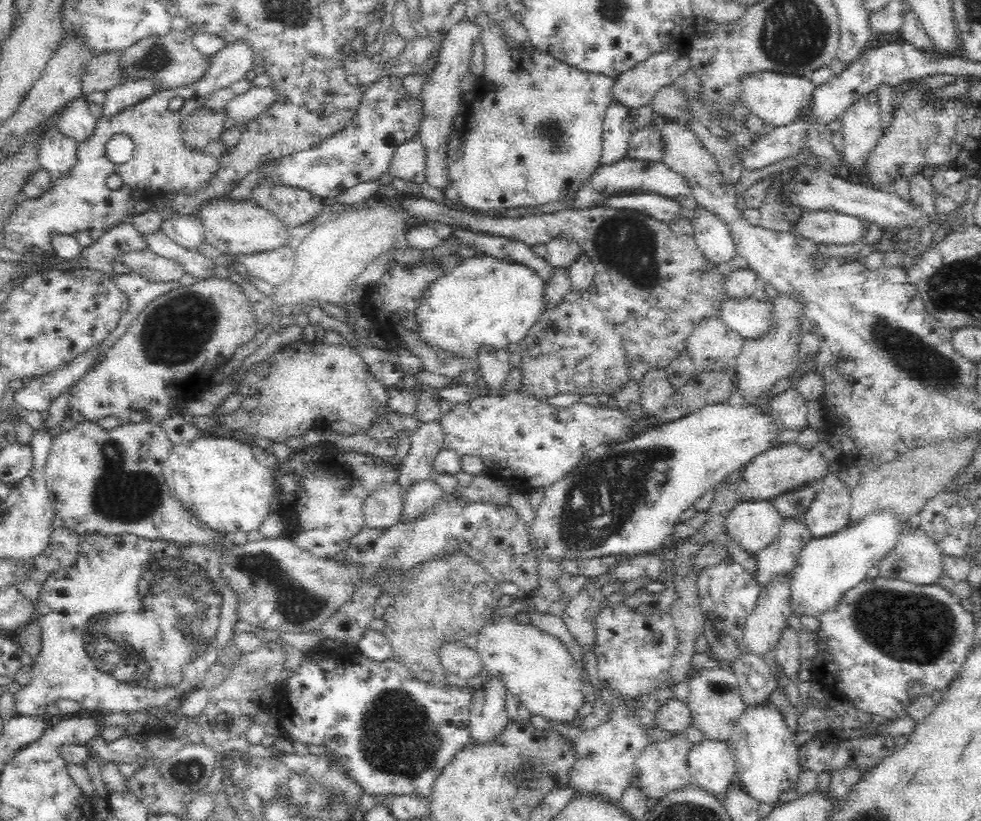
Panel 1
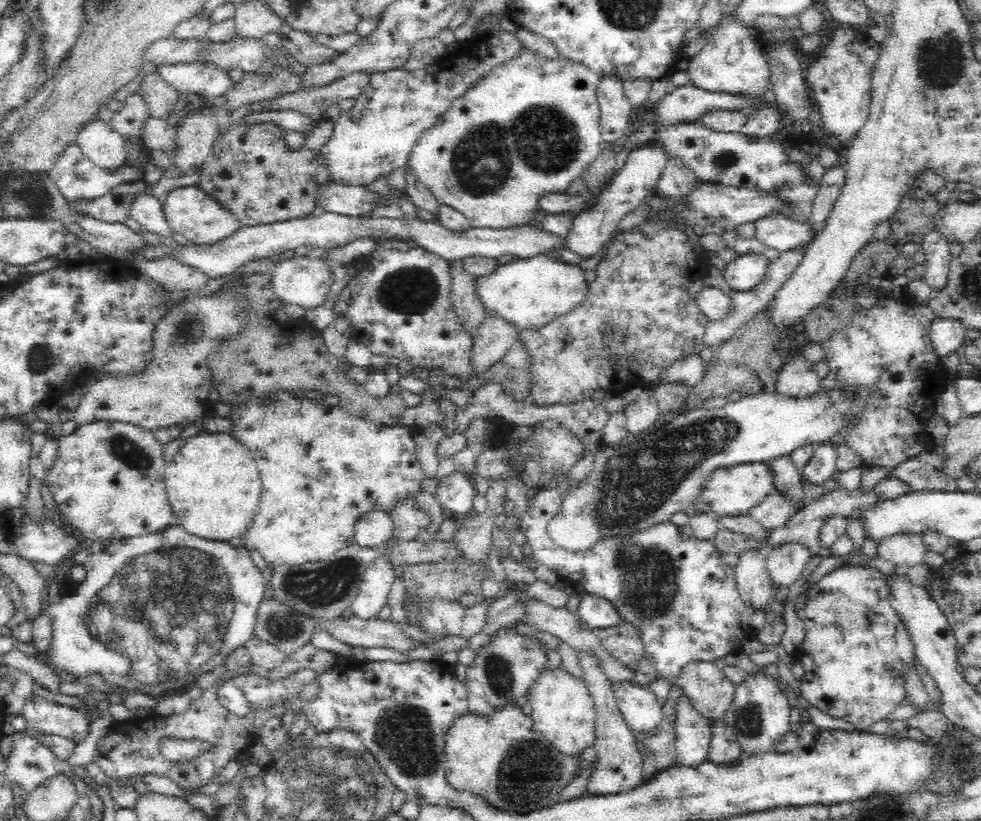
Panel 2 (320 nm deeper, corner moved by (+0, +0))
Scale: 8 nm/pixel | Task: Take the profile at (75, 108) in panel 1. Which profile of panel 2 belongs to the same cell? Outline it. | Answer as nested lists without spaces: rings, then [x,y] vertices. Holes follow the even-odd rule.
[[[97,118],[84,124],[74,142],[80,147],[82,154],[108,171],[126,166],[127,152],[120,134],[116,134],[112,126]]]

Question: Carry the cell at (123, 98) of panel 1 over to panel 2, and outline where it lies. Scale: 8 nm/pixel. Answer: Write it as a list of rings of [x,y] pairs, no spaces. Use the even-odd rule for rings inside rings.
[[[197,61],[163,64],[157,67],[154,73],[177,93],[191,94],[210,101],[228,92],[234,85],[228,72]]]

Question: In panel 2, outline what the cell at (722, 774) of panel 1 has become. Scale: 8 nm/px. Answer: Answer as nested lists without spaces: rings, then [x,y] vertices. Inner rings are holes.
[[[678,690],[676,695],[676,762],[686,768],[696,768],[709,760],[711,727],[693,709],[685,693]]]

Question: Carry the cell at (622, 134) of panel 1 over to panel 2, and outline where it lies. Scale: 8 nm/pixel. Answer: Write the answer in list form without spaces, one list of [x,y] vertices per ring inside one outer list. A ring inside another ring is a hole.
[[[601,77],[597,97],[601,109],[602,137],[614,144],[618,138],[633,131],[633,107],[626,97],[623,83],[619,78]]]

